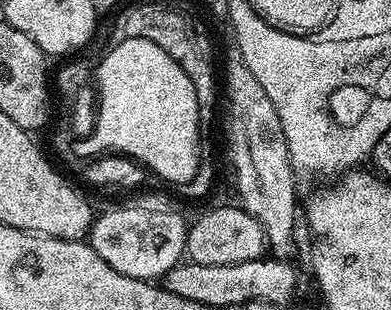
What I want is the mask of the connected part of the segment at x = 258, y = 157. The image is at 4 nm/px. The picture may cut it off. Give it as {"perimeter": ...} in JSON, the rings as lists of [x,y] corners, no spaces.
{"perimeter":[[[234,53],[226,63],[224,99],[230,102],[230,128],[226,139],[230,142],[230,159],[238,174],[238,195],[242,210],[254,218],[266,235],[266,246],[282,257],[294,243],[294,171],[290,168],[292,152],[286,143],[284,129],[268,93],[260,81],[252,77],[252,69],[242,56]]]}

